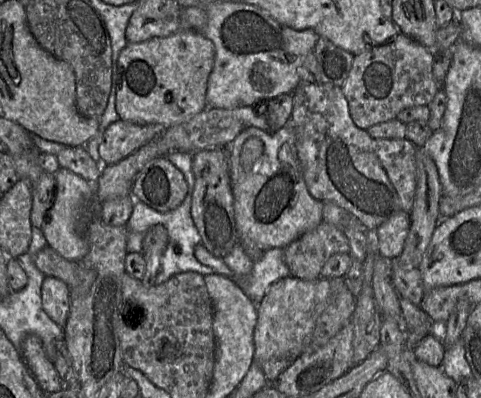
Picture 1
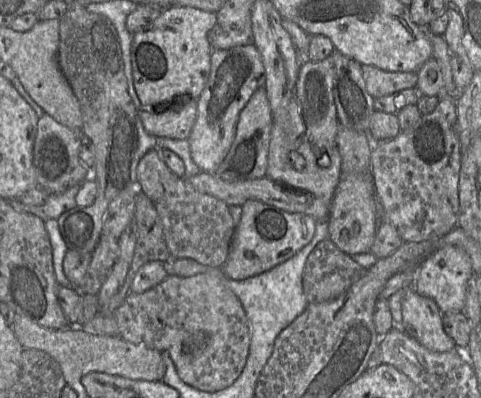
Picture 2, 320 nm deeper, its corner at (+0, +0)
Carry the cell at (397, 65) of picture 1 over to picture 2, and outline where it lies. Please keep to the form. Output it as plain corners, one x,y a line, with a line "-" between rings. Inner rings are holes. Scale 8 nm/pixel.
362,65
366,88
373,98
387,96
417,86
417,72
389,72
371,65

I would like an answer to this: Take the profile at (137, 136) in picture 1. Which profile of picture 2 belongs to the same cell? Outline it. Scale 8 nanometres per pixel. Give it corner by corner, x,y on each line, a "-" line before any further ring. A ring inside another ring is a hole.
179,94
152,107
149,112
141,110
139,118
147,133
181,140
190,137
197,113
198,99
193,99
188,94

